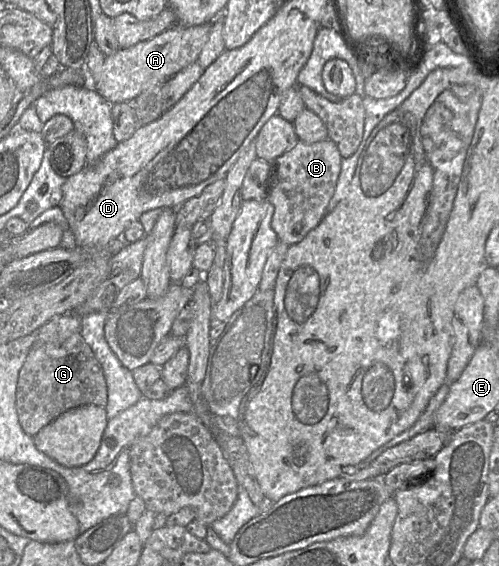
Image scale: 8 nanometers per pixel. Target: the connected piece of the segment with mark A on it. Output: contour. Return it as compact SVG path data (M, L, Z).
M212 22L196 26L175 23L148 40L106 56L95 83L95 90L110 104L133 101L143 91L165 82L175 73L197 61L209 37L211 26Z

